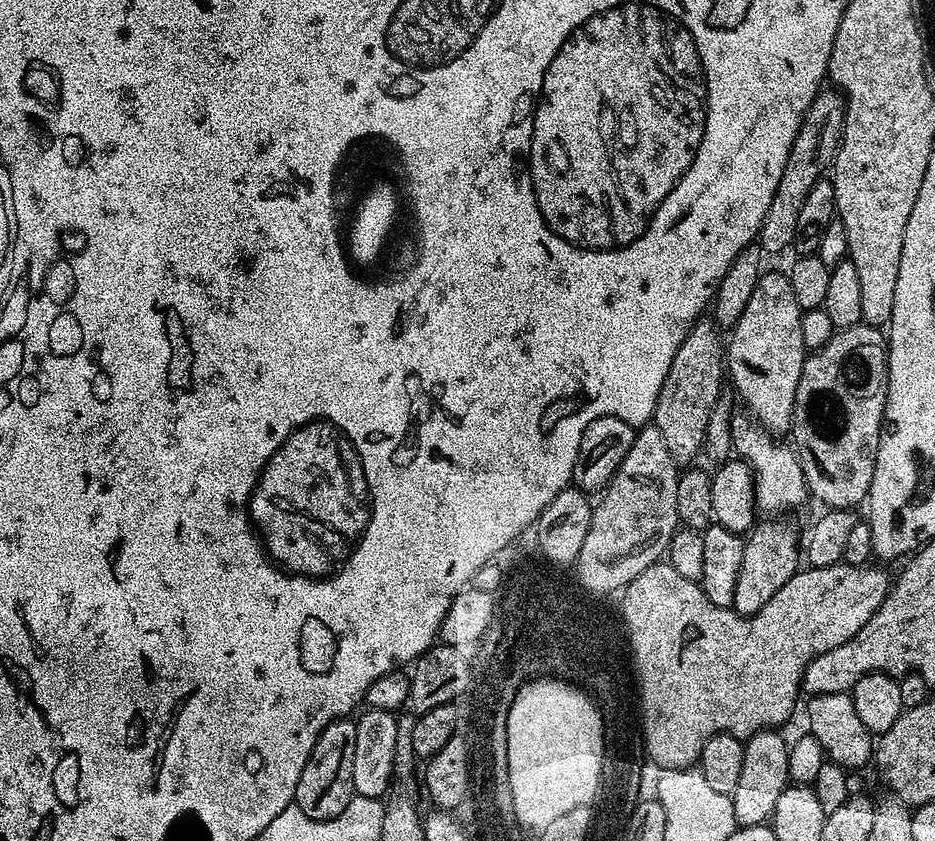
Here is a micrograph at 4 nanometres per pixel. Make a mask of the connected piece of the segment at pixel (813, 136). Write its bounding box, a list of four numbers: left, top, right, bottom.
[758,90,844,253]

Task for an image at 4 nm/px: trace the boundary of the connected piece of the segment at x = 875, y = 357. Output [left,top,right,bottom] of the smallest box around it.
[791,322,888,510]

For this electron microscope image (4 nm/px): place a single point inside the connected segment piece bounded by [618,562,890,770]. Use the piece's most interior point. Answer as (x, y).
(707, 670)

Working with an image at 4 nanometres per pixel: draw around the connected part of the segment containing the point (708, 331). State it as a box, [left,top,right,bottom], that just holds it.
[653,318,724,468]

